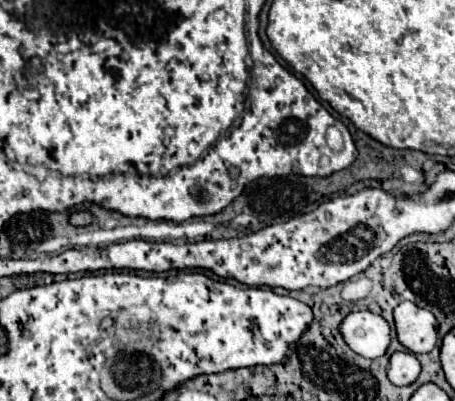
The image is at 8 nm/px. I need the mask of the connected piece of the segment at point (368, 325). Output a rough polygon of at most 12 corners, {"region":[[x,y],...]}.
{"region":[[371,310],[345,314],[339,332],[365,358],[389,346],[389,324]]}

